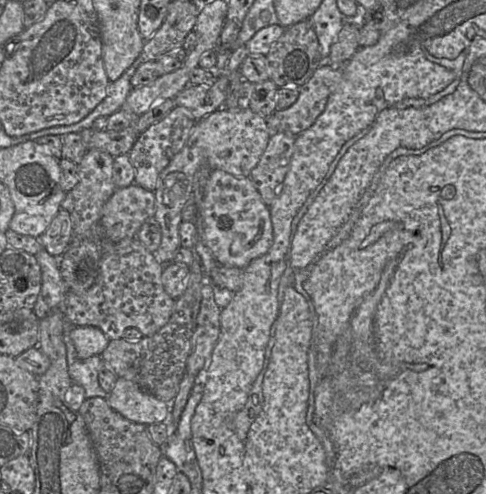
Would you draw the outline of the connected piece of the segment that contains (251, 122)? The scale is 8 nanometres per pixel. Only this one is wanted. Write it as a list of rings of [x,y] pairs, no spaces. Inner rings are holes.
[[[246,105],[234,109],[220,108],[196,121],[182,150],[160,173],[155,194],[154,218],[161,228],[161,243],[153,254],[162,266],[174,262],[179,248],[179,226],[182,211],[187,203],[192,203],[195,174],[202,161],[208,161],[212,170],[220,169],[236,177],[248,177],[265,151],[272,132],[267,117],[254,113]]]

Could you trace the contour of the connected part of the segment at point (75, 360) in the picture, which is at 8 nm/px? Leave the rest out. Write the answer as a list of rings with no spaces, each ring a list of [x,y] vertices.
[[[65,318],[64,343],[67,352],[68,372],[73,382],[80,384],[85,390],[86,398],[103,397],[107,400],[110,393],[105,392],[99,385],[98,373],[101,363],[100,355],[93,355],[87,359],[77,356],[69,332],[74,325],[70,325]]]

